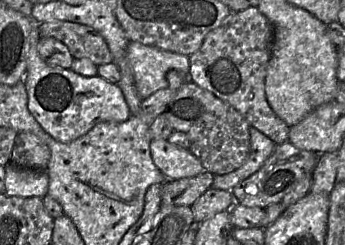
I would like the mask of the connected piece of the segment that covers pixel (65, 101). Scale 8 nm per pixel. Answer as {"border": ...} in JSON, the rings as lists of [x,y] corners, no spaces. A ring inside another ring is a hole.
{"border":[[[33,21],[28,50],[26,86],[27,107],[39,125],[54,139],[69,143],[90,131],[100,122],[124,122],[132,115],[124,94],[115,83],[99,75],[86,77],[72,69],[47,66],[37,52],[41,38],[37,23]]]}

